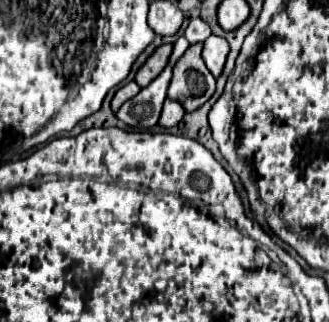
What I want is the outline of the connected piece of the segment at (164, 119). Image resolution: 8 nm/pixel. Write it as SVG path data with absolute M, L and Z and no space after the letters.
M165 100L163 104L163 112L161 112L161 118L159 118L159 126L165 126L165 128L171 128L171 126L177 126L185 116L185 108L175 102L175 100Z

